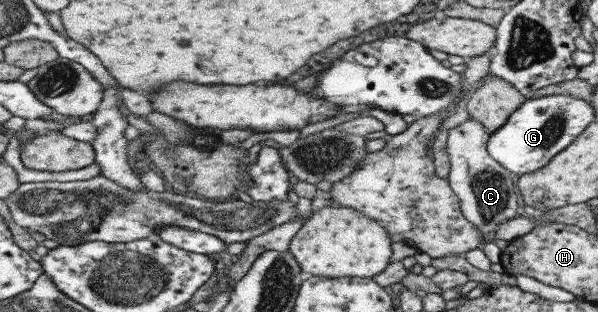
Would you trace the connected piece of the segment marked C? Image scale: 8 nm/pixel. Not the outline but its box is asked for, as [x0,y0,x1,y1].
[446,118,520,237]

